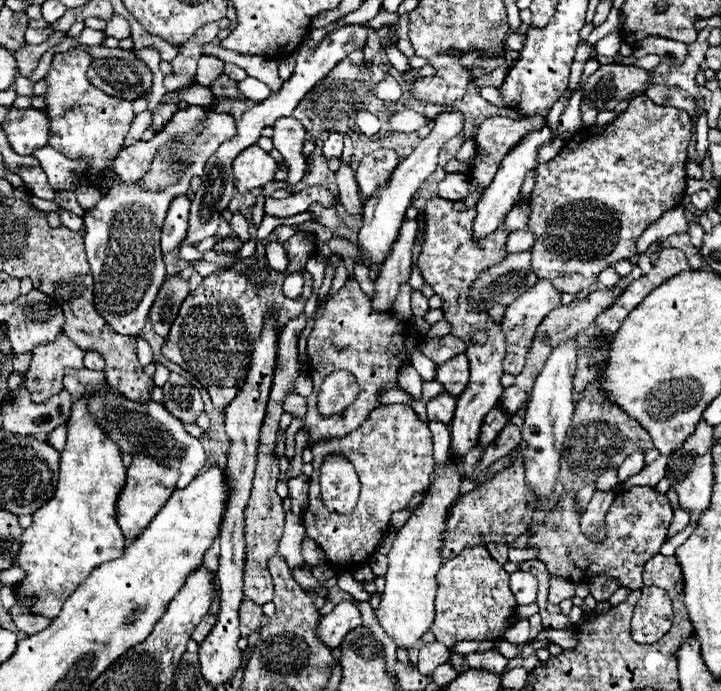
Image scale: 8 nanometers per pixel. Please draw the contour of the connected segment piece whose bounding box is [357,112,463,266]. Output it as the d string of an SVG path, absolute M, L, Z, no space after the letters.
M441 112L437 118L435 118L435 128L429 132L429 136L425 136L419 146L395 168L391 180L381 186L365 204L363 208L363 226L359 228L359 234L357 234L357 242L359 246L365 250L367 254L367 262L365 264L381 264L387 256L387 252L391 250L393 242L397 240L397 234L399 234L399 228L401 228L401 222L405 218L405 210L407 206L411 204L411 198L413 194L417 192L419 184L431 174L435 172L437 168L437 156L443 148L443 144L447 140L451 140L453 136L457 136L459 132L463 130L463 116L459 112Z

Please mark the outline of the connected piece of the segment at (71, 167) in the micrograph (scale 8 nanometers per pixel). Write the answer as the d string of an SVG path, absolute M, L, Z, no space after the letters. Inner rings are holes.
M49 144L35 150L33 156L39 160L41 168L49 178L51 188L55 190L77 190L79 184L85 180L87 164L65 158L61 152L51 148Z

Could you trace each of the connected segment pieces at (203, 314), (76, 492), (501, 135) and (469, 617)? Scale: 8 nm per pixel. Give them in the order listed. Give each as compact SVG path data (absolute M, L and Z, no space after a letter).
M299 232L291 240L283 242L283 248L287 252L289 266L285 272L277 272L269 266L269 260L265 258L265 244L277 240L275 234L271 234L261 246L257 246L255 254L251 258L241 258L237 264L229 268L221 268L213 274L209 274L195 292L187 296L183 302L171 332L163 346L163 356L171 362L179 364L187 372L195 374L195 378L203 384L203 388L209 392L213 406L223 412L235 394L243 388L243 382L247 378L247 366L251 362L251 344L259 338L265 326L265 316L271 308L277 310L277 334L283 330L283 326L291 320L303 314L305 302L313 294L313 278L309 272L305 274L305 288L301 298L289 300L283 296L283 280L289 272L305 270L305 264L311 256L315 256L315 234Z
M83 400L75 402L71 408L71 418L67 422L67 446L61 452L61 474L57 492L47 506L41 506L33 514L33 522L29 528L21 534L21 548L15 558L15 566L25 570L25 578L17 584L17 600L23 602L23 606L29 608L31 614L43 616L47 620L55 620L59 616L59 610L63 608L65 600L73 594L73 590L83 584L83 580L103 562L115 560L123 554L125 538L119 530L119 524L115 522L115 504L119 500L119 494L123 490L125 482L125 466L121 462L121 452L117 444L103 434L103 430L97 426L97 422L89 416L87 406Z
M491 116L487 118L477 132L477 148L481 158L471 170L471 190L485 188L493 180L501 158L531 130L543 128L545 118L529 116L529 118L507 118L507 116Z
M467 546L463 554L457 554L455 558L447 560L439 570L437 582L437 614L431 632L447 648L465 640L497 640L511 626L517 602L509 590L509 572L491 558L485 546Z

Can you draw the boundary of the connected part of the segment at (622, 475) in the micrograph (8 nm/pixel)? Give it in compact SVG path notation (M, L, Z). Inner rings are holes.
M641 452L631 454L631 456L621 464L621 468L617 468L617 478L619 478L619 482L625 482L625 480L631 478L633 474L641 472L643 466L645 466L645 464L643 464L643 454L641 454Z

